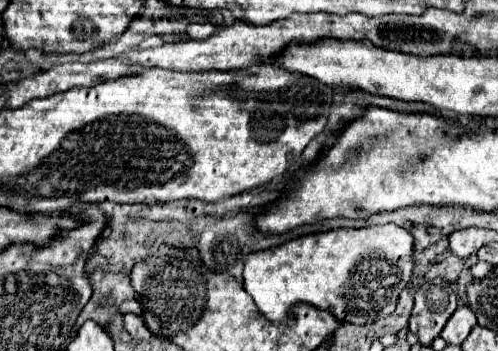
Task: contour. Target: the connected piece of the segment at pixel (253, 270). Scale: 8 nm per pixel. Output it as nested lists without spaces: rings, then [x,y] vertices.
[[[394,223],[370,225],[360,229],[342,227],[326,233],[302,235],[278,247],[248,253],[244,261],[244,289],[254,299],[258,311],[266,319],[276,323],[286,319],[286,313],[294,303],[308,303],[316,309],[330,311],[342,323],[368,325],[382,317],[388,317],[396,309],[398,297],[408,285],[414,271],[412,245],[414,245],[412,235]]]

